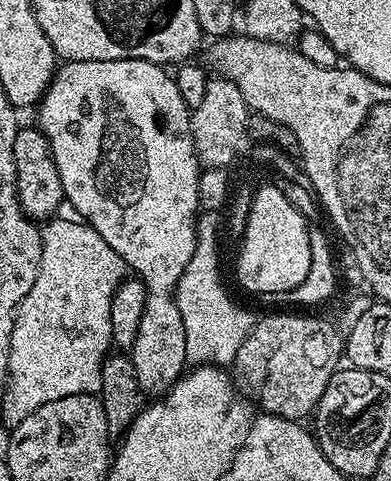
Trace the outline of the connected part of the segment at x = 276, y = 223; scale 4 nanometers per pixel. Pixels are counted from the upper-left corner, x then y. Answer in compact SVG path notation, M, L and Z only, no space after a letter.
M257 187L253 193L250 213L247 217L244 235L239 240L241 252L237 255L237 279L245 291L254 291L257 295L281 295L292 291L309 279L311 269L311 245L309 236L311 227L305 224L301 211L277 187Z

